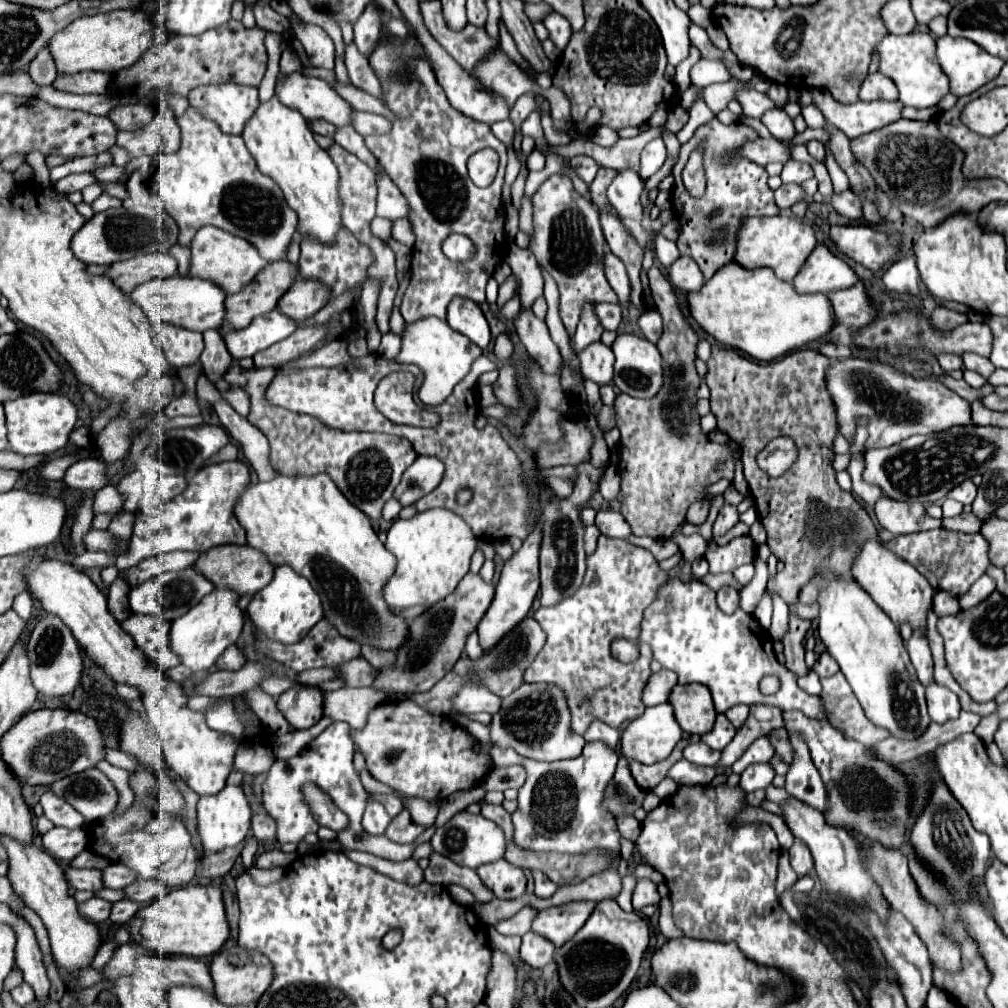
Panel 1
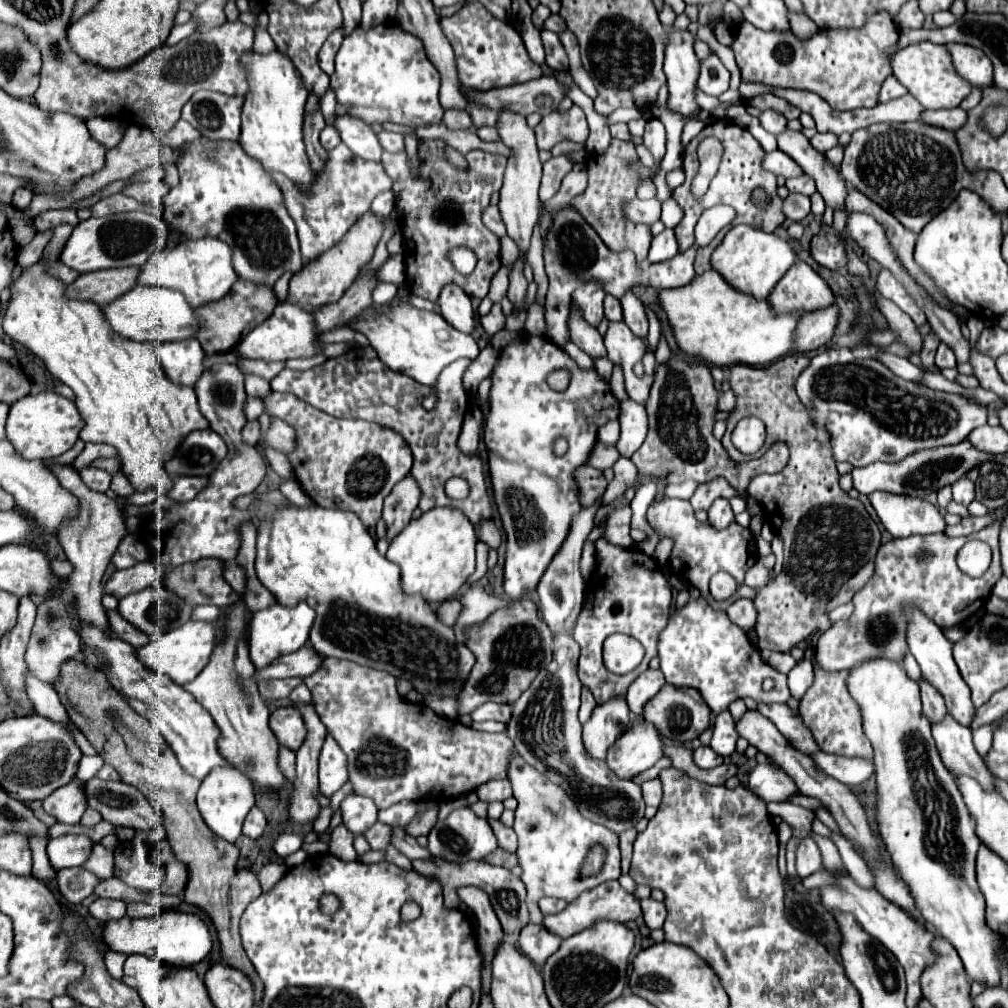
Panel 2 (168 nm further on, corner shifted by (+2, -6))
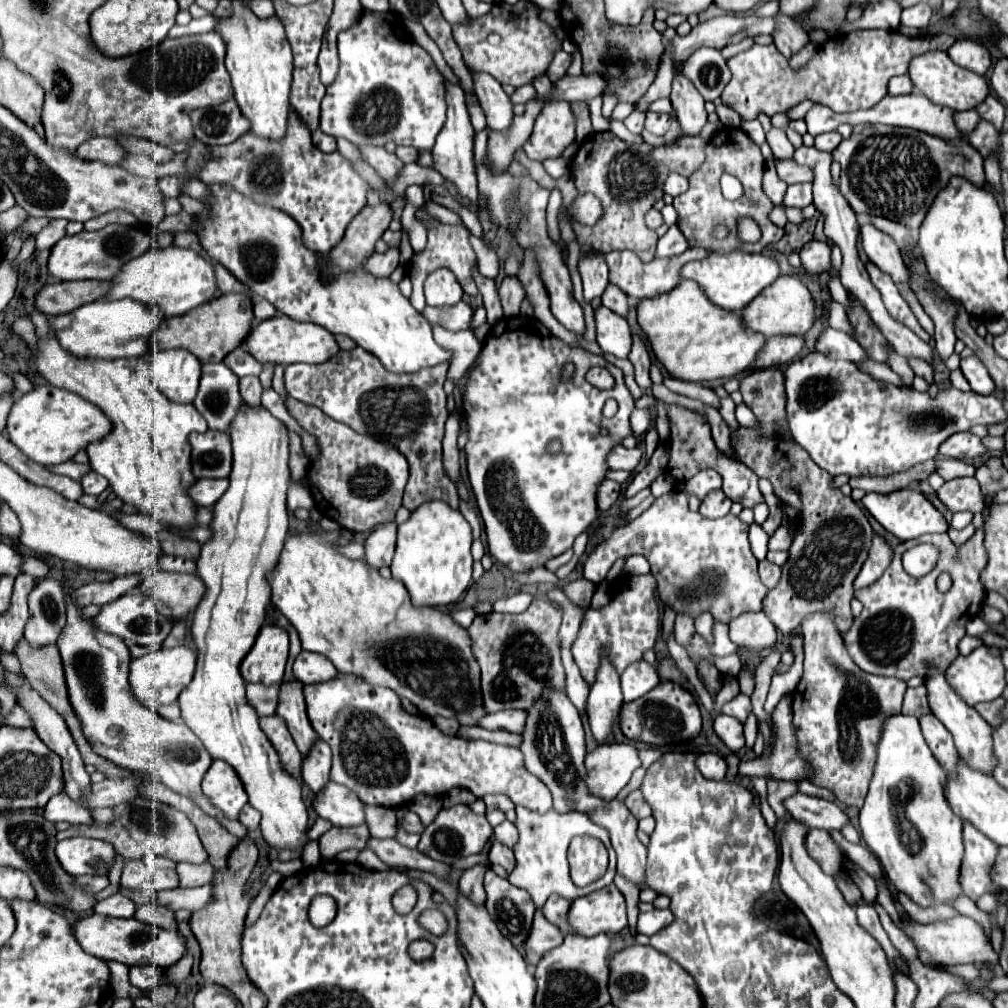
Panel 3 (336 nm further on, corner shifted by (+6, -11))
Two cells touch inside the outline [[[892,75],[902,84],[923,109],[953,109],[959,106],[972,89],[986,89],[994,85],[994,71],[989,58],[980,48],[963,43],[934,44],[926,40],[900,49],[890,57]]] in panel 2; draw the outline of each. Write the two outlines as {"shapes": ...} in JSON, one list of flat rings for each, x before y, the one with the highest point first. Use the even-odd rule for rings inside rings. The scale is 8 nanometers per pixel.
{"shapes":[[[926,40,900,49,890,57,892,75,902,84,911,97,915,97,923,109,953,109,972,91,952,65,946,45,934,44]],[[950,43,946,47,955,72,972,89,986,89,994,85,993,66,980,48,963,43]]]}

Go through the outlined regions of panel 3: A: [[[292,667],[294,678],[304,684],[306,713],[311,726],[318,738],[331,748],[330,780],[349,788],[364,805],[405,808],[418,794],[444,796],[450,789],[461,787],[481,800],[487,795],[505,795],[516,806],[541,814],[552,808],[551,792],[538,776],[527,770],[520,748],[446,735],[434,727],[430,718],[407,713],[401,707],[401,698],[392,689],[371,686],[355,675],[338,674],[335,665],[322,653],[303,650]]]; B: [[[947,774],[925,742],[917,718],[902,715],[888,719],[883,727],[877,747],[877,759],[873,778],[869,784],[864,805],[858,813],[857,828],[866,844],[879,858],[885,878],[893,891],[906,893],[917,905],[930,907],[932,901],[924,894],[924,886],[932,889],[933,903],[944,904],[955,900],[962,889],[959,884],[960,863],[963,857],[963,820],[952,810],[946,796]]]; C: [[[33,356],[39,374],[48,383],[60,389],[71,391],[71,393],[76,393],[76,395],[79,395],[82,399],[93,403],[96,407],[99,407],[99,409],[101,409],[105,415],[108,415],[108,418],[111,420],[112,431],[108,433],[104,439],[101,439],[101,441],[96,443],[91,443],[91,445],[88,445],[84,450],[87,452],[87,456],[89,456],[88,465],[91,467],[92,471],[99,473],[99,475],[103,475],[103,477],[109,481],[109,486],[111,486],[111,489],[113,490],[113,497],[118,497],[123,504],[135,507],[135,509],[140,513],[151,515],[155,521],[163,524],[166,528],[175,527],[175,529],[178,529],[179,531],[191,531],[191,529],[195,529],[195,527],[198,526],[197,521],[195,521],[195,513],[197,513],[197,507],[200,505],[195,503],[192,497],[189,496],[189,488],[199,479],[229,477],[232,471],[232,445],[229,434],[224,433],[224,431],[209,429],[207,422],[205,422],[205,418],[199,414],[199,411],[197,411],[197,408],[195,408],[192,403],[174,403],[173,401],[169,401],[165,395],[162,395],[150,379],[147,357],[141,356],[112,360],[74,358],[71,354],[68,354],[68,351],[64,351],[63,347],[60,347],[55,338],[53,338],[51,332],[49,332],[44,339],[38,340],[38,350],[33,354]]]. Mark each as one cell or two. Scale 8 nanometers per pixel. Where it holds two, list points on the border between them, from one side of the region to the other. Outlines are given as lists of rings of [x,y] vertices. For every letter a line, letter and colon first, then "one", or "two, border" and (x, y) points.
A: two, border (337, 674), (326, 681), (304, 684)
B: one
C: two, border (208, 428), (203, 431), (193, 431), (187, 437), (191, 447), (191, 470), (197, 479)

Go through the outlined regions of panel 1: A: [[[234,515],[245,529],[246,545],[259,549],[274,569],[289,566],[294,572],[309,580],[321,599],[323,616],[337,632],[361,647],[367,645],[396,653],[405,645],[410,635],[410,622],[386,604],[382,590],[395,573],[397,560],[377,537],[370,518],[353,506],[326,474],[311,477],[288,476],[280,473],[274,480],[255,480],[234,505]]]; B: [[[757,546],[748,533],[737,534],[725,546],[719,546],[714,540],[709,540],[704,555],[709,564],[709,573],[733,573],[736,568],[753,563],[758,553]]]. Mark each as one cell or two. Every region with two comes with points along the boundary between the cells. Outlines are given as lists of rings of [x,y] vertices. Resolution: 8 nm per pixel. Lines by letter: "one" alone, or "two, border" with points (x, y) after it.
A: one
B: one

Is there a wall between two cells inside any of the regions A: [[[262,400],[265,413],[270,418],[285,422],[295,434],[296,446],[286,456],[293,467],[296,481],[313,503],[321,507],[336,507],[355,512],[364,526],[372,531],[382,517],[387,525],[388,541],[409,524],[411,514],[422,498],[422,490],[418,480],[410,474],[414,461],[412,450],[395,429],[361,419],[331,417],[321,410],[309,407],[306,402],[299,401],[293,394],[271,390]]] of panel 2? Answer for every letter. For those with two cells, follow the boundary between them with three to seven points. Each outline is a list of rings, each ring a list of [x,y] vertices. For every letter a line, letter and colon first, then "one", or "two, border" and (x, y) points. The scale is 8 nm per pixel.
A: two, border (409, 472), (386, 495), (381, 509), (382, 516)

